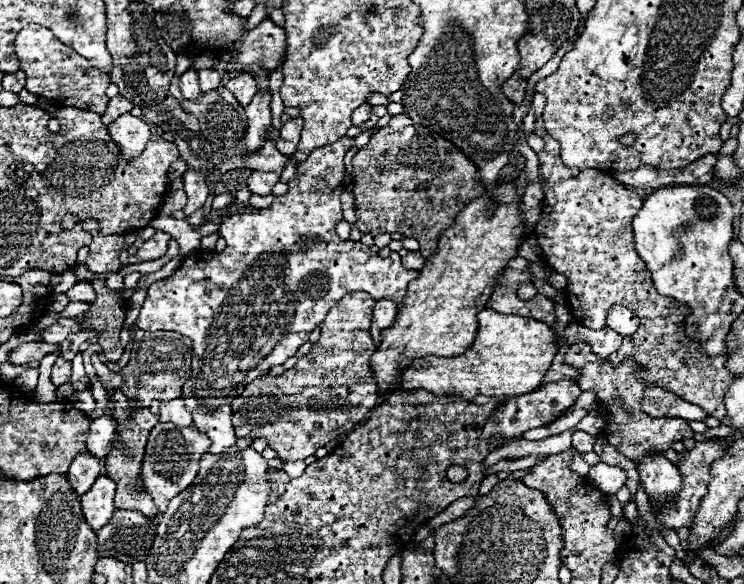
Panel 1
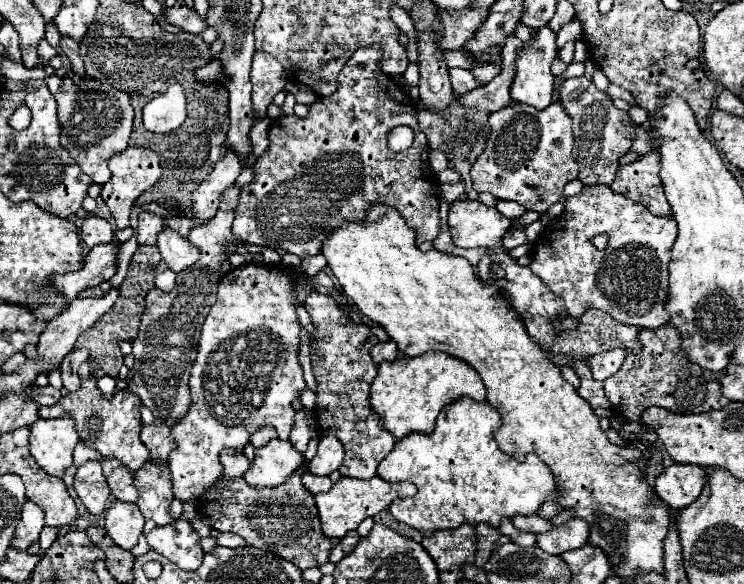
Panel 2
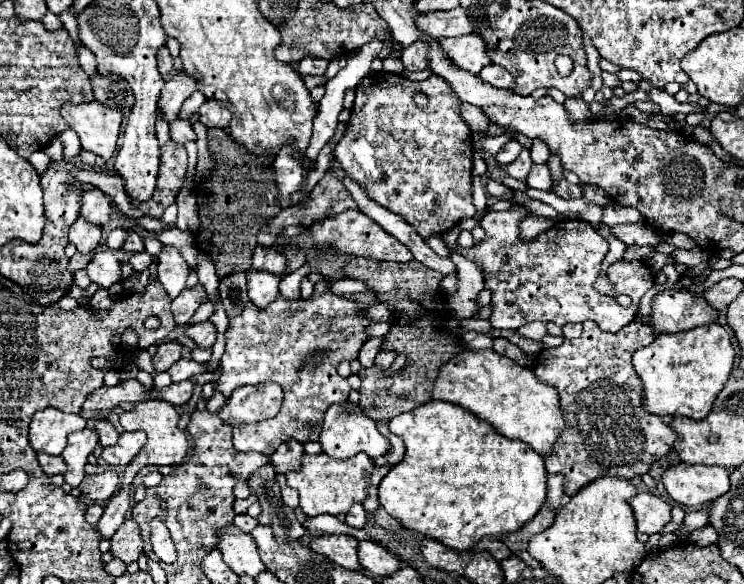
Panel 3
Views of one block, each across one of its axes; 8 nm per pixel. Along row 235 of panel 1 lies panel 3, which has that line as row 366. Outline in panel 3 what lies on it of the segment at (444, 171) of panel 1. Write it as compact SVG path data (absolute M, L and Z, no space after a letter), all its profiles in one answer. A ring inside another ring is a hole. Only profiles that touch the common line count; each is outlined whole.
M352 258L344 266L344 274L346 278L364 282L374 292L376 300L392 314L390 332L382 336L382 350L392 350L398 356L404 356L406 364L396 372L382 370L374 364L370 368L362 368L358 374L362 378L360 404L366 414L374 420L392 420L394 416L410 412L414 406L432 400L432 388L440 368L464 350L460 336L446 326L448 308L444 294L440 292L442 274L416 260L398 264L370 258Z

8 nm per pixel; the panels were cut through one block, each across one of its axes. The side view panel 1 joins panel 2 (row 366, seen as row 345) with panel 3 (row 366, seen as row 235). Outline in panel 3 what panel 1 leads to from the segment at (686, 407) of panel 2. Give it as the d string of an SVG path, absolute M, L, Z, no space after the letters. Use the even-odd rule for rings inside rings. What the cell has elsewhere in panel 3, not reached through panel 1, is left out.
M586 320L584 330L578 338L574 340L564 340L556 348L544 348L538 358L536 358L536 368L534 374L538 380L552 384L558 394L560 394L560 404L564 410L564 420L566 420L566 430L560 434L560 438L554 444L554 454L546 458L546 470L550 474L564 474L566 482L566 494L572 496L578 492L578 488L590 484L596 478L602 476L622 476L622 478L636 478L642 476L650 470L650 466L664 456L674 440L676 432L672 430L670 416L650 416L648 412L642 410L640 406L640 394L642 394L642 382L638 380L638 374L632 368L632 354L644 346L650 346L654 340L654 330L644 324L634 320L620 332L604 332L598 328L598 324Z

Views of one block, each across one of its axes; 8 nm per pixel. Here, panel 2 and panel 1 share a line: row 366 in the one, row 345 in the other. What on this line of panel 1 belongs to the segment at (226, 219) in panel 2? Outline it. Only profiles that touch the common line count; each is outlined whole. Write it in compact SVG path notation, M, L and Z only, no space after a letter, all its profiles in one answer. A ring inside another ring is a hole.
M164 330L146 332L146 334L142 336L142 340L136 340L136 342L132 344L132 352L130 352L130 362L128 362L128 366L126 366L122 372L117 373L112 372L98 357L99 355L94 353L91 361L99 380L108 392L108 397L110 396L110 392L119 389L122 390L129 399L134 399L133 401L129 401L131 405L138 404L148 408L149 403L153 400L174 400L174 398L178 398L178 396L182 394L182 386L184 386L184 382L190 378L192 340L186 338L186 336L182 336L182 334L176 334L176 332L164 332Z

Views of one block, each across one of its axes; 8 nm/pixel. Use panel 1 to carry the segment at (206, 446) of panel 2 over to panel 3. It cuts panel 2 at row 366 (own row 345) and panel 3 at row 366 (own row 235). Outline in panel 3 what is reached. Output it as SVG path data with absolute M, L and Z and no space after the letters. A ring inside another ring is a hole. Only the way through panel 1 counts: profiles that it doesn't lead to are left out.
M320 280L314 288L314 296L310 300L284 300L282 296L274 300L264 310L254 308L254 304L248 304L242 314L234 320L230 320L226 330L226 352L220 360L222 376L216 382L216 390L224 396L230 396L234 388L243 385L256 385L263 382L276 382L284 390L284 402L278 412L278 416L270 420L262 420L256 424L244 424L234 430L234 448L238 452L262 452L272 454L282 442L294 438L300 442L318 440L322 430L322 416L330 404L344 402L348 398L350 388L347 379L341 377L337 369L342 360L356 358L350 354L350 348L356 348L356 342L366 342L364 326L370 324L366 318L358 318L358 312L364 306L358 306L356 302L348 302L340 296L334 296L328 290L328 282Z

